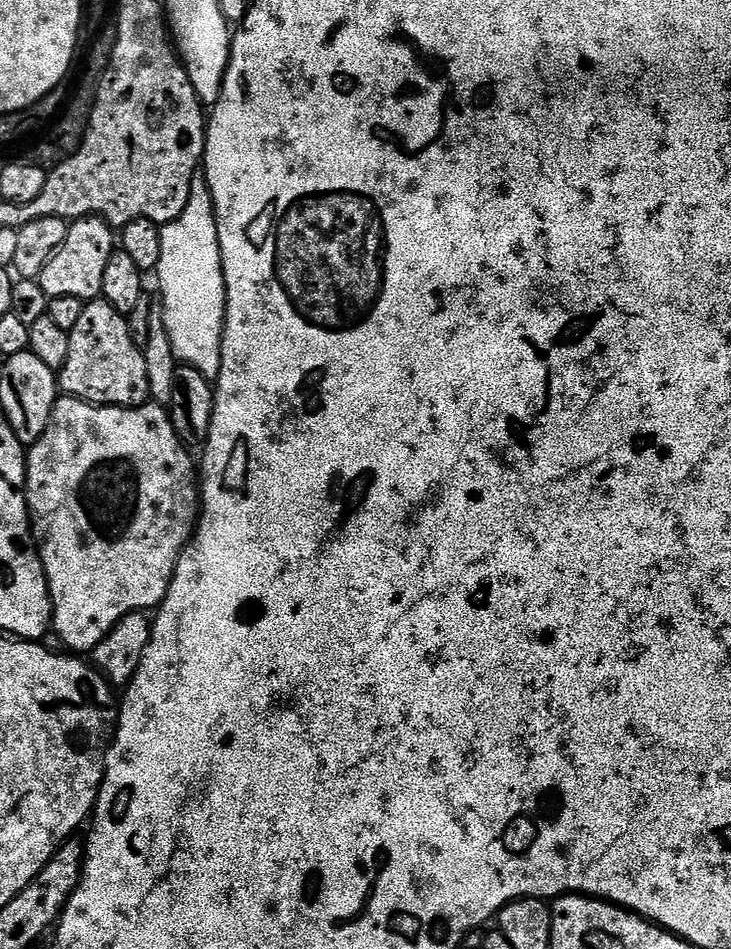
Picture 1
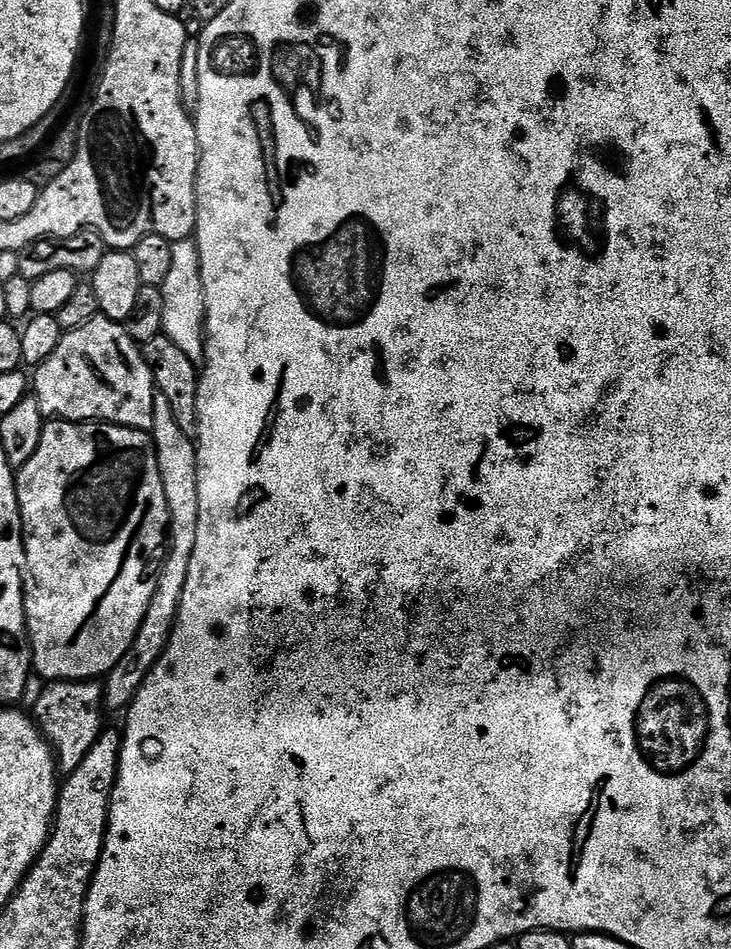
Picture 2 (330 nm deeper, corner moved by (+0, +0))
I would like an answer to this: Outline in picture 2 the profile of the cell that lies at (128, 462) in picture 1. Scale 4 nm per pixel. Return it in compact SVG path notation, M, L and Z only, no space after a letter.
M52 418L42 430L38 450L16 472L16 493L20 507L20 520L24 523L24 613L28 623L28 643L32 649L34 672L45 681L54 680L96 680L107 676L111 668L130 650L142 618L146 618L146 606L154 598L156 577L166 555L168 542L168 507L166 490L162 490L162 474L158 474L158 458L152 437L137 428L123 428L120 424L103 422L73 422Z

